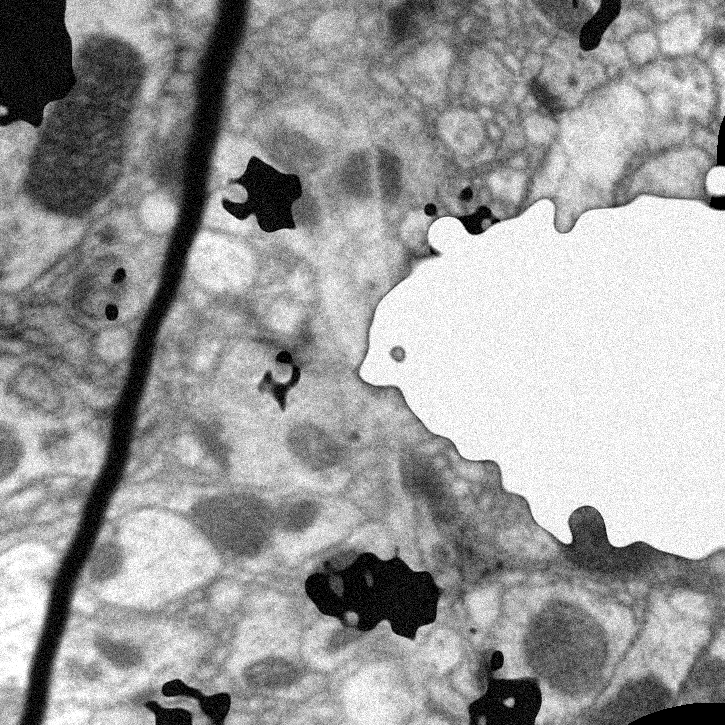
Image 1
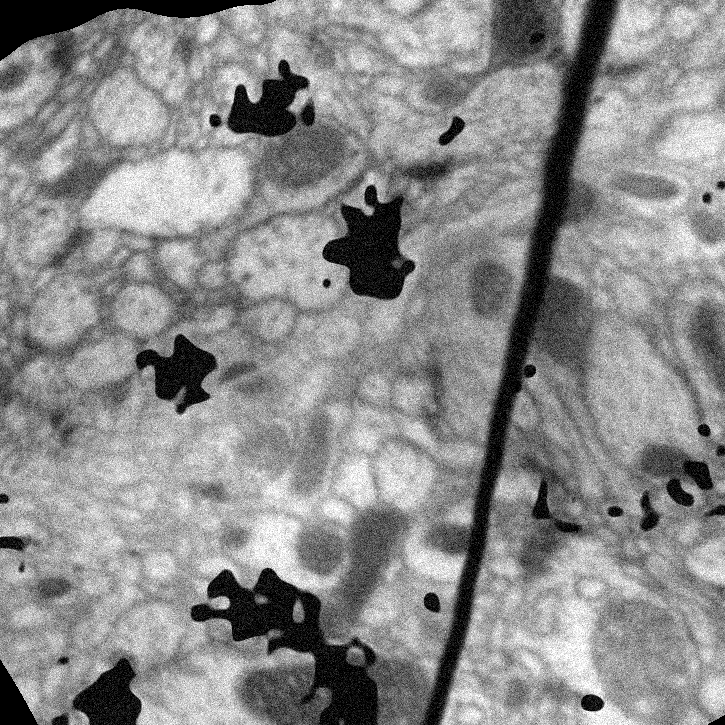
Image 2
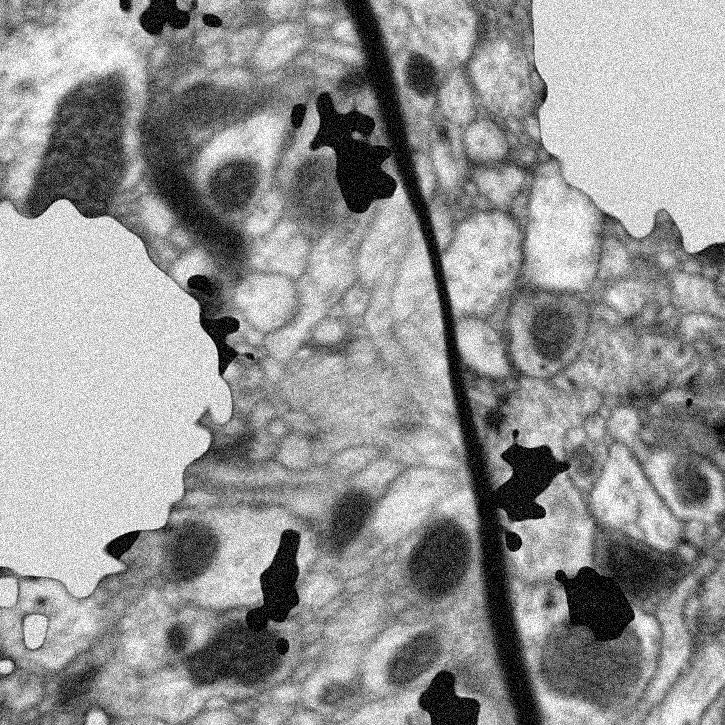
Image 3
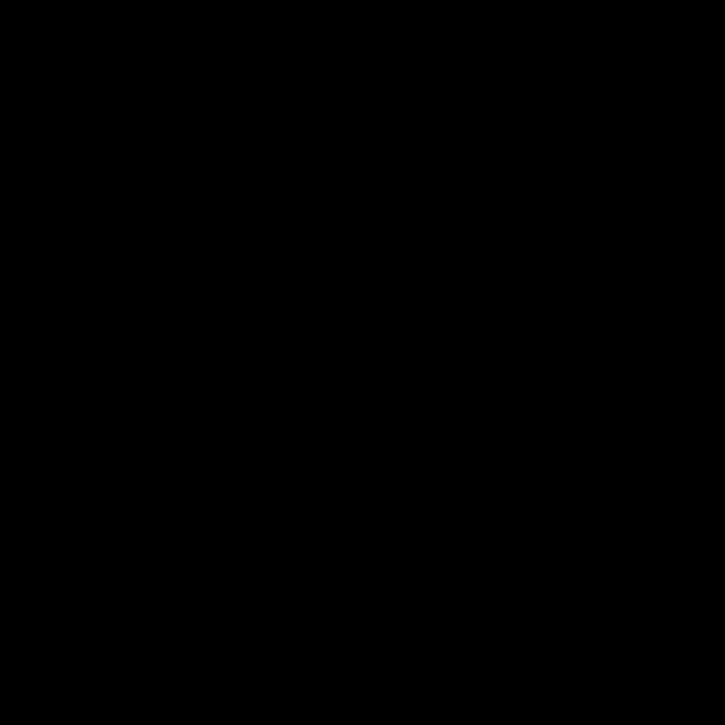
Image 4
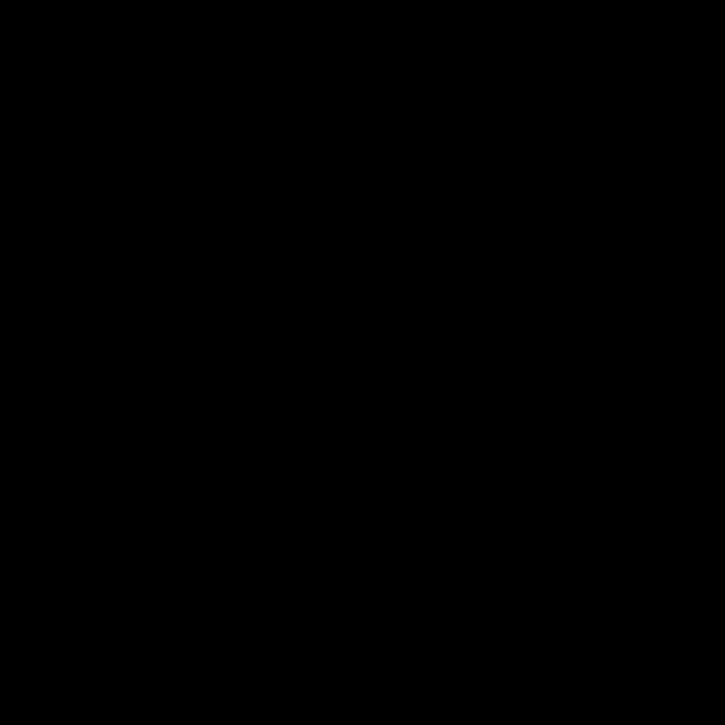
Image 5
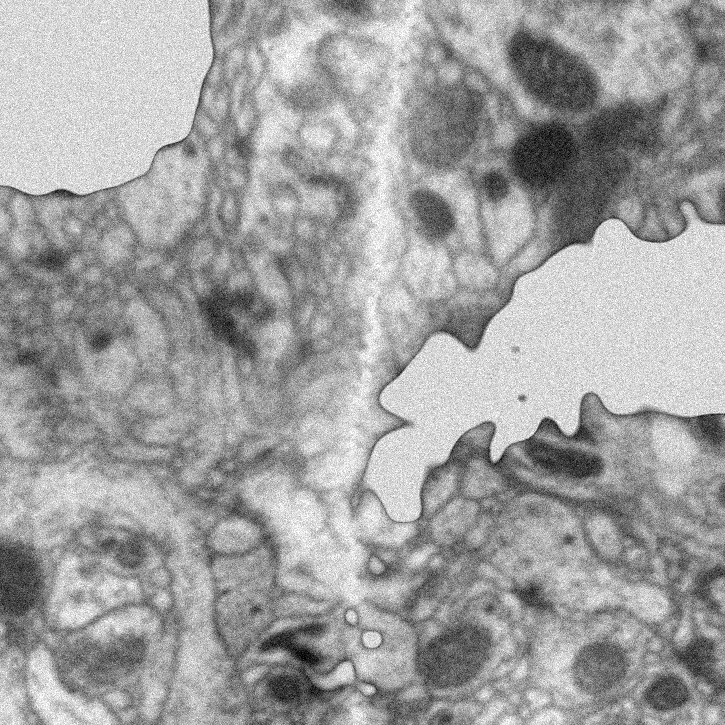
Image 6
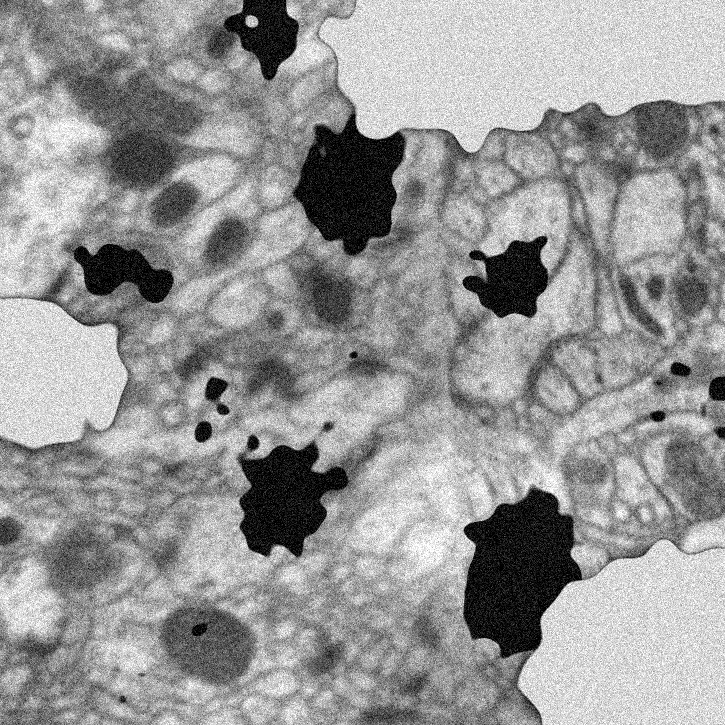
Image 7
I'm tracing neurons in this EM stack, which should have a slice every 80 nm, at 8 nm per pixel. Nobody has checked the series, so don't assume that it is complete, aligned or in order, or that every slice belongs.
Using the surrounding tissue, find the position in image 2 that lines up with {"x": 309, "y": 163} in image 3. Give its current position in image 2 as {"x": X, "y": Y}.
{"x": 291, "y": 497}

